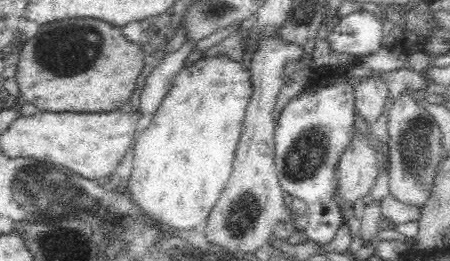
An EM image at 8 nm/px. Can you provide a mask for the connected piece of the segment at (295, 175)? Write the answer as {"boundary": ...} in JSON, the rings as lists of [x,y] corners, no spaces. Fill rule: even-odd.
{"boundary":[[[335,82],[309,88],[290,99],[275,120],[274,165],[284,192],[307,204],[308,240],[327,244],[345,223],[342,212],[332,198],[332,182],[341,156],[355,134],[355,93],[351,84]]]}

